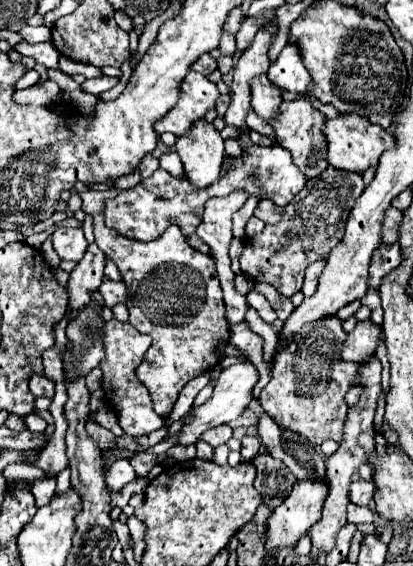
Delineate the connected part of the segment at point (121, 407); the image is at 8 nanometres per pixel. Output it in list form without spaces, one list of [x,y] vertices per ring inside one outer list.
[[[110,320],[102,326],[102,342],[104,342],[104,358],[100,360],[100,368],[104,372],[102,376],[102,390],[104,390],[104,400],[108,408],[118,418],[118,424],[128,436],[144,436],[150,434],[152,430],[158,430],[164,426],[164,418],[158,416],[152,410],[152,400],[148,390],[142,386],[142,382],[136,378],[136,368],[144,360],[144,354],[150,346],[150,338],[146,334],[140,334],[134,326],[128,322],[116,322]]]

